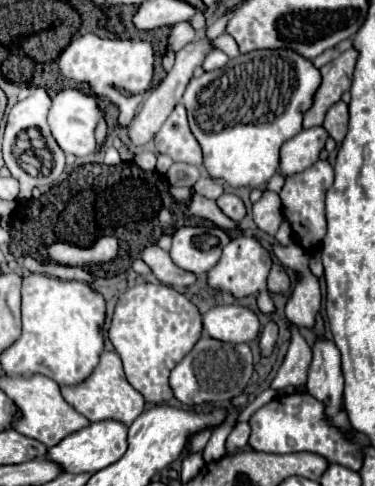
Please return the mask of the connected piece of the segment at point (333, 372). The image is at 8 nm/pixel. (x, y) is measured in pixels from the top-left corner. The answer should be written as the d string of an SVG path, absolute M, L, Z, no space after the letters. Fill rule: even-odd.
M318 341L312 349L314 359L308 369L308 383L306 391L320 399L322 403L328 403L328 415L332 415L332 423L338 427L350 429L350 423L346 419L346 413L342 407L342 389L344 389L344 375L340 365L340 351L332 341Z

